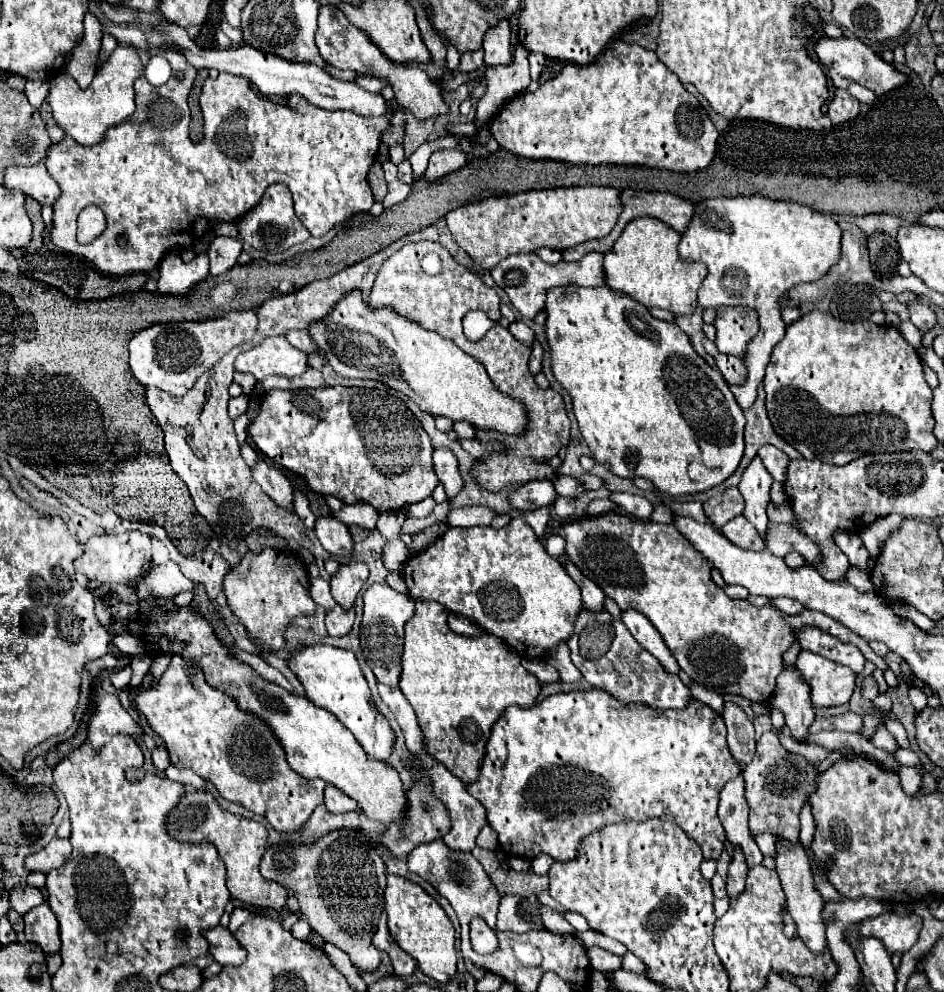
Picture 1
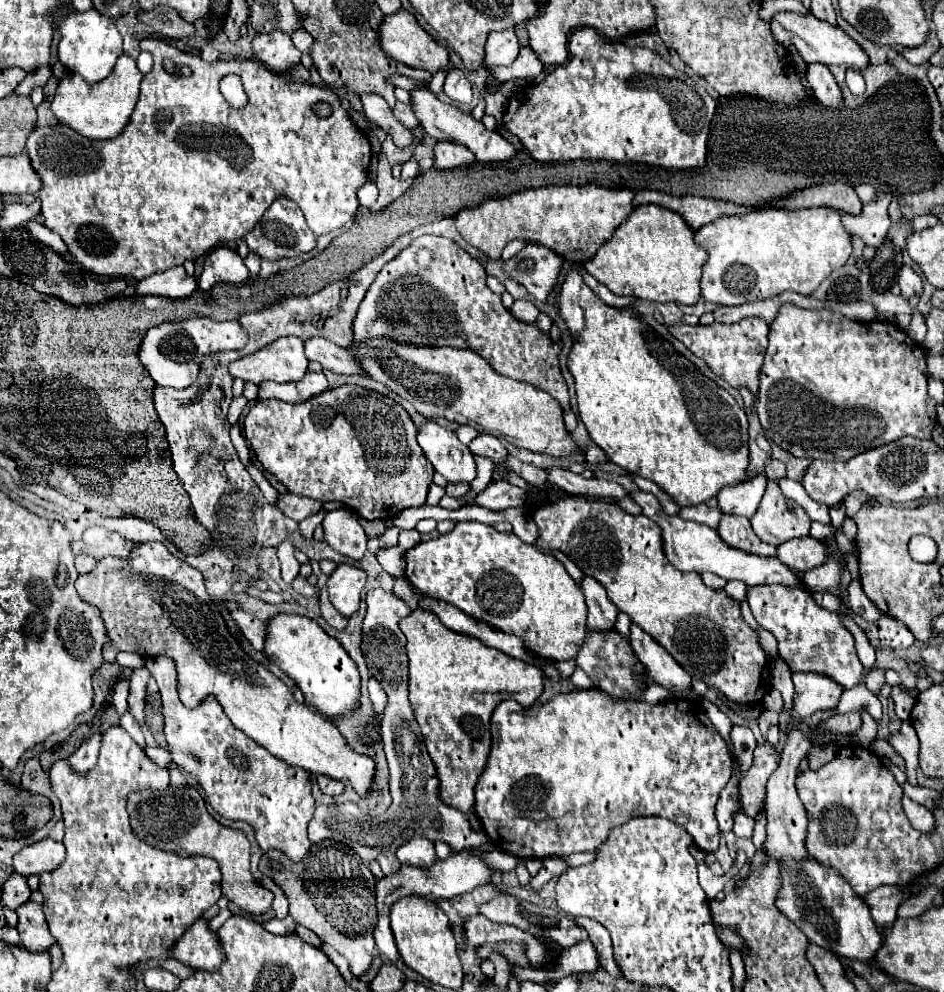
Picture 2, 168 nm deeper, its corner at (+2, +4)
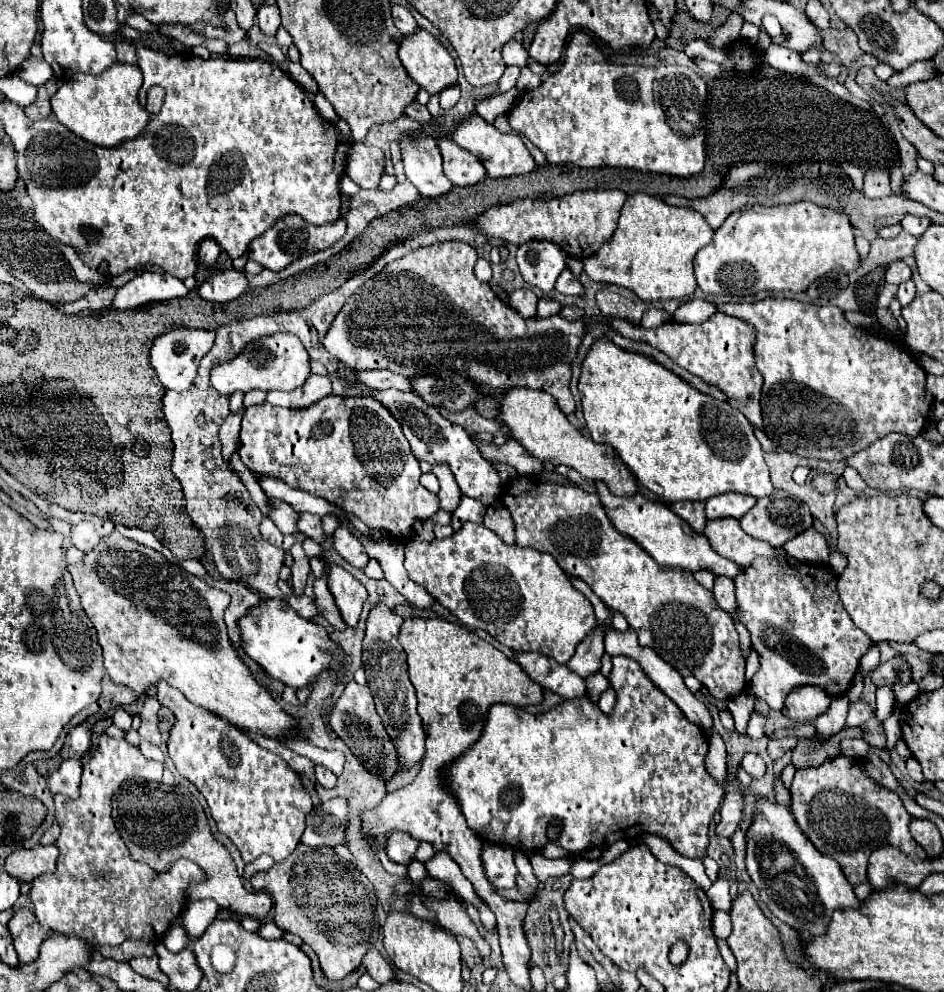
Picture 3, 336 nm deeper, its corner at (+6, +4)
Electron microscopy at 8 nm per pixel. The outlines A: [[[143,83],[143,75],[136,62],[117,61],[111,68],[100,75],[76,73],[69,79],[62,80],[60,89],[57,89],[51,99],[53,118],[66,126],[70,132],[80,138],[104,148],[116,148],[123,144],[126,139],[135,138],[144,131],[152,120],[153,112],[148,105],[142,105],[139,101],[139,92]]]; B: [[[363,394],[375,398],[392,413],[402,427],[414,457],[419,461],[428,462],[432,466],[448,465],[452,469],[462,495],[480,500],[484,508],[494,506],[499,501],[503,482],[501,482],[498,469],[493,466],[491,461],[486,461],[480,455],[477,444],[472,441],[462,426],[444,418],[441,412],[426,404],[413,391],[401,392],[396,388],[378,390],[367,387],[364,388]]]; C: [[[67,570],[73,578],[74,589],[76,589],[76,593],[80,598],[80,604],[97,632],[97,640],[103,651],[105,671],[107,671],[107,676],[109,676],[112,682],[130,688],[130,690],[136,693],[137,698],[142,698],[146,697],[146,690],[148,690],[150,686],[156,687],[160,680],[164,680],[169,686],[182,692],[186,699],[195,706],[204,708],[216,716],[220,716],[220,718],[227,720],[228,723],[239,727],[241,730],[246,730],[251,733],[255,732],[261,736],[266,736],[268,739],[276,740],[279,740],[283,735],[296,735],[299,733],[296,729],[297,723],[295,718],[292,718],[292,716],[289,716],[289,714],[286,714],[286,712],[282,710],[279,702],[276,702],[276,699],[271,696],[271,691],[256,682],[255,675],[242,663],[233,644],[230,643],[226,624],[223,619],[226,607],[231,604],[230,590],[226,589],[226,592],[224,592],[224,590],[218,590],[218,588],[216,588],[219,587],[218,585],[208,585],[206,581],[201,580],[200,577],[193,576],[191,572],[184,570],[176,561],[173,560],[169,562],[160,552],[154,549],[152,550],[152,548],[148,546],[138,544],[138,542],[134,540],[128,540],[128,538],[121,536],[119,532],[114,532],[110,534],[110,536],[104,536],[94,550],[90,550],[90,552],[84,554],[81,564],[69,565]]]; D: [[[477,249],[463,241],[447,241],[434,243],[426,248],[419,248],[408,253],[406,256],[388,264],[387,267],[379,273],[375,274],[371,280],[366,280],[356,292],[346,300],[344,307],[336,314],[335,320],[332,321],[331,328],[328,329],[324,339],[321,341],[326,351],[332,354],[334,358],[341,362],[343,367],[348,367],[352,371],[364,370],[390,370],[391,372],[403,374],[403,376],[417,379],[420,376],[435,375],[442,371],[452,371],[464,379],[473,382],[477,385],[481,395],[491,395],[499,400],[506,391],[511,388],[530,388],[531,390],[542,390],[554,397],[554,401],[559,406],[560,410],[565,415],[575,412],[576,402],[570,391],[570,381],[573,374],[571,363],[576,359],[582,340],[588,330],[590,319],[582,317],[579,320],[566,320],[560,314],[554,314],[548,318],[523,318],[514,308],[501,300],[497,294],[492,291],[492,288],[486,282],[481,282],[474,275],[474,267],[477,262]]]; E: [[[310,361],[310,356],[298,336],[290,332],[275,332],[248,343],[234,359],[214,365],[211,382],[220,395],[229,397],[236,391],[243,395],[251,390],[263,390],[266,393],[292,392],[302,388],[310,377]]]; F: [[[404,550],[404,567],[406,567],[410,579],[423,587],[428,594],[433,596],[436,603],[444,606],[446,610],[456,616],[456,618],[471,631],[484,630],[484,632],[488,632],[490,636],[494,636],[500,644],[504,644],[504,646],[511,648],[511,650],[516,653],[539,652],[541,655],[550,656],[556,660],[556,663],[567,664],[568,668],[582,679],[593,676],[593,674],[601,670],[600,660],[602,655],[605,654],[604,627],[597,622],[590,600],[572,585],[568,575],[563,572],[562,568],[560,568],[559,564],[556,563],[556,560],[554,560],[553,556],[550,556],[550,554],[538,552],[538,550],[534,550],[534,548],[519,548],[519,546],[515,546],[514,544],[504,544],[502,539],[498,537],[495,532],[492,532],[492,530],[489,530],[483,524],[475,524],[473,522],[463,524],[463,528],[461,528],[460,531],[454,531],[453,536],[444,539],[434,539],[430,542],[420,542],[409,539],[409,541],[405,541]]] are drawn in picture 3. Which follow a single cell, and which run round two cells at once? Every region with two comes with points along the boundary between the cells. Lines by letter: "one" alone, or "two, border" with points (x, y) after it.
A: one
B: one
C: one
D: one
E: one
F: two, border (599, 623), (575, 648), (567, 663)

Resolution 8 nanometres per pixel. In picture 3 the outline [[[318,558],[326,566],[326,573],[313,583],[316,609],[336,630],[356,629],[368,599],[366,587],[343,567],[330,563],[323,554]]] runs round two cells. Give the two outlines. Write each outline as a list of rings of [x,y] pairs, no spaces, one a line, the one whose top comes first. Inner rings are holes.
[[[323,554],[319,555],[318,558],[322,560],[324,566],[326,566],[326,573],[321,578],[316,578],[313,583],[313,591],[315,597],[313,598],[316,609],[318,609],[319,614],[324,617],[336,630],[344,630],[347,625],[342,619],[342,615],[338,606],[336,606],[334,601],[334,595],[330,592],[328,588],[328,574],[331,563],[326,559]]]
[[[331,563],[327,578],[328,588],[334,595],[342,619],[347,627],[356,629],[368,599],[366,587],[350,572],[334,563]]]

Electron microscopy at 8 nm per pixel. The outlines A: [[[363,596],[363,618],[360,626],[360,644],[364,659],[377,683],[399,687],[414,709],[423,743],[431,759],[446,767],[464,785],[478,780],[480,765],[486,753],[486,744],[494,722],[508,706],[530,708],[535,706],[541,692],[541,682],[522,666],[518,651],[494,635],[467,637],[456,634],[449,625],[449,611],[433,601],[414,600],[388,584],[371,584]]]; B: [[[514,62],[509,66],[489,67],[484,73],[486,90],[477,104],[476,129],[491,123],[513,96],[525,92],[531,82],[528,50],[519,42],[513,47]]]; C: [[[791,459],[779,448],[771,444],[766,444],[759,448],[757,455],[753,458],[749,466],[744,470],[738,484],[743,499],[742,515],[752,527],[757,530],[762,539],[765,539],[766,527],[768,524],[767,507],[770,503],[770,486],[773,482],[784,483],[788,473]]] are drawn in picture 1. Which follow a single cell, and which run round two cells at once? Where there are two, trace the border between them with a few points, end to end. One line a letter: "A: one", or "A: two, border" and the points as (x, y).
A: two, border (415, 600), (413, 614), (403, 626), (404, 637), (400, 660), (399, 686)
B: one
C: two, border (757, 454), (757, 457), (775, 481)

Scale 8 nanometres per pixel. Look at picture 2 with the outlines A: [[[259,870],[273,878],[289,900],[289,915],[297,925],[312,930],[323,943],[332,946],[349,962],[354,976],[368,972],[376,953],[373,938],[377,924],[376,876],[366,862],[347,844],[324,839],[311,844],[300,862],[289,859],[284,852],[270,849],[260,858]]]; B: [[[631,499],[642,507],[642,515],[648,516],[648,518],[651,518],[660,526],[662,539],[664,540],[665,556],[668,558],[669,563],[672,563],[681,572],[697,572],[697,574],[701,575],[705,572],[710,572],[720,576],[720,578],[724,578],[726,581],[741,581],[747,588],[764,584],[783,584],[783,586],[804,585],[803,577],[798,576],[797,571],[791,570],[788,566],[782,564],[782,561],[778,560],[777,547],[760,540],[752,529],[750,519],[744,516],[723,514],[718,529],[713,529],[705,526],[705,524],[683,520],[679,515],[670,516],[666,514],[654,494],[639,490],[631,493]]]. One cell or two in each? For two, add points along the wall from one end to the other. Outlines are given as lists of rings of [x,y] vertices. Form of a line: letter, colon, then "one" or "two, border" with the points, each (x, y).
A: one
B: two, border (717, 529), (717, 533), (733, 547), (749, 553), (776, 557)

